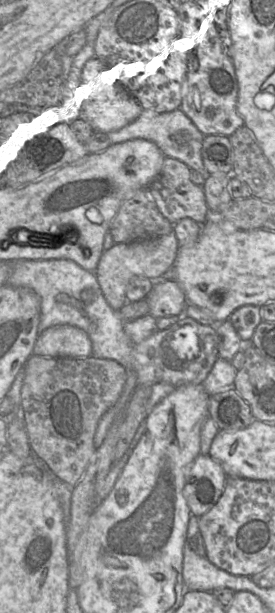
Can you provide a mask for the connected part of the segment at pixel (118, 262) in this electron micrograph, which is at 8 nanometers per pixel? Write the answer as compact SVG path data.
M174 232L147 240L140 240L128 244L115 244L103 251L95 270L96 278L108 305L119 311L126 303L126 288L131 278L145 277L158 279L173 265L179 249Z

